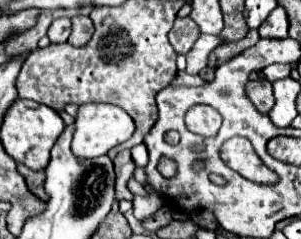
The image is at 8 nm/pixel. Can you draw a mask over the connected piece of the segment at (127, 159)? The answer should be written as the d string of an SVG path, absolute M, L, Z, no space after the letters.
M129 149L121 151L121 153L115 157L113 163L115 163L115 173L117 173L117 199L133 199L133 195L125 189L125 183L127 183L127 179L131 177L131 173L133 173L133 169L135 169L131 151L129 151Z

